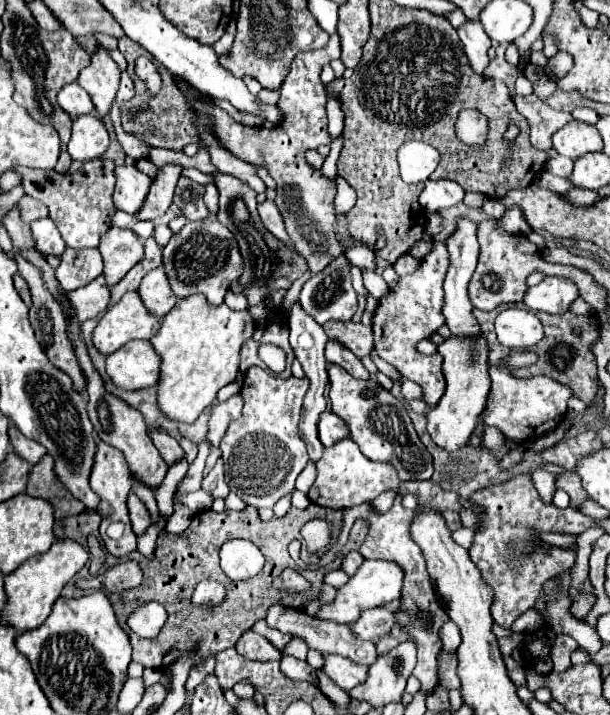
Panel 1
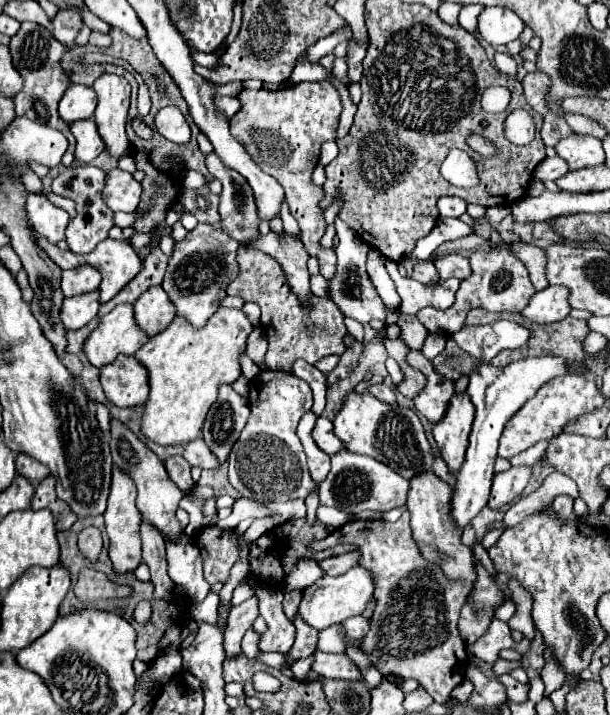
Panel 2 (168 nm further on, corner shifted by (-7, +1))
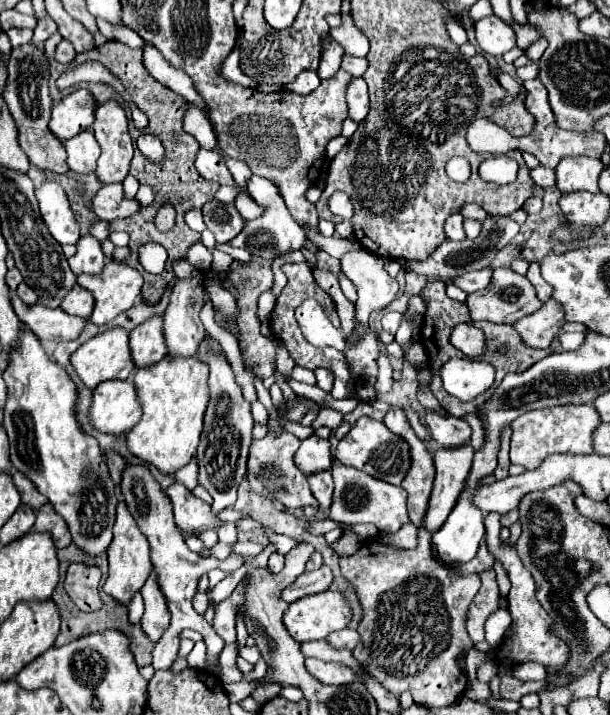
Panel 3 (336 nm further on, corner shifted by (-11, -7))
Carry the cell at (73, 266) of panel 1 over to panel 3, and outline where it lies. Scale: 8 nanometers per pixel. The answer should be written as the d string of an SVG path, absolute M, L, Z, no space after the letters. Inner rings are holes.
M75 286L75 288L63 298L61 308L63 308L67 314L89 318L91 312L93 312L93 304L95 304L93 294L87 292L87 290L81 288L81 286Z

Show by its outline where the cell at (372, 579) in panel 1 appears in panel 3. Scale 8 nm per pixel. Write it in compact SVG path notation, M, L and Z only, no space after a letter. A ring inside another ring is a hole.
M325 590L319 594L303 596L289 604L283 624L299 642L323 640L331 632L347 628L351 622L351 606L343 592Z

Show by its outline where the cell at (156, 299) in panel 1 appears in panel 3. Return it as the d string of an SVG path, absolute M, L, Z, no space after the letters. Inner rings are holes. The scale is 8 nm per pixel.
M153 316L139 324L129 334L129 348L137 368L151 366L167 354L167 344L163 336L163 318Z

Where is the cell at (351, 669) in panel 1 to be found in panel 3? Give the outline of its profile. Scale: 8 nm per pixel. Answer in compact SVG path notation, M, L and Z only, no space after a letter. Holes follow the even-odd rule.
M309 658L309 660L305 660L305 668L311 676L315 676L323 684L339 686L339 684L351 684L357 680L357 676L353 674L353 670L349 666L343 666L337 662L323 662L323 660Z

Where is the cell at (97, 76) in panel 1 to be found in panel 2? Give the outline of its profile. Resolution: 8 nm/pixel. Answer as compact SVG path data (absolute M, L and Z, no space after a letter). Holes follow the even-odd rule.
M103 74L95 80L93 90L97 94L95 124L99 128L99 136L103 136L105 150L113 158L123 158L131 152L131 144L125 134L129 82L115 74Z

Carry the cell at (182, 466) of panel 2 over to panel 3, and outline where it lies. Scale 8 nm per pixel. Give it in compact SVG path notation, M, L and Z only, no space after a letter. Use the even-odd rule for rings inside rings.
M173 482L167 488L167 496L173 502L175 522L183 534L191 534L193 530L207 526L207 524L215 523L218 527L221 526L222 522L213 514L211 506L195 498L193 492L187 490L187 486L183 486L181 482Z

